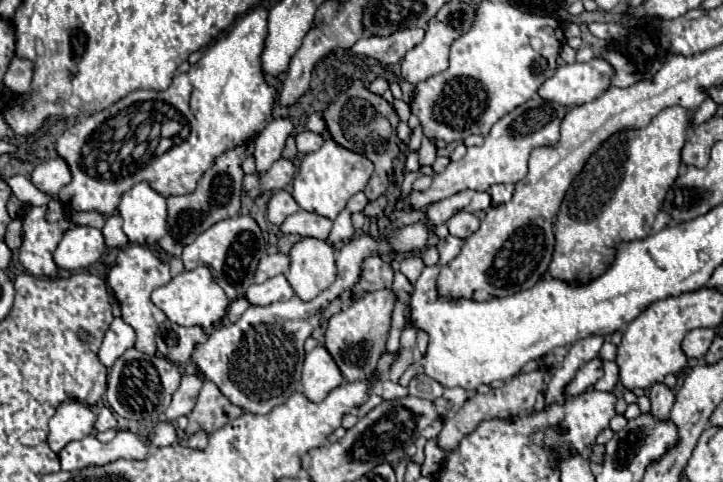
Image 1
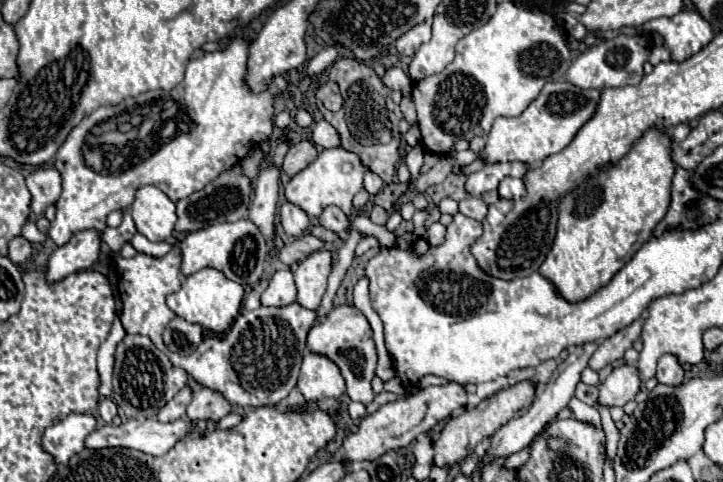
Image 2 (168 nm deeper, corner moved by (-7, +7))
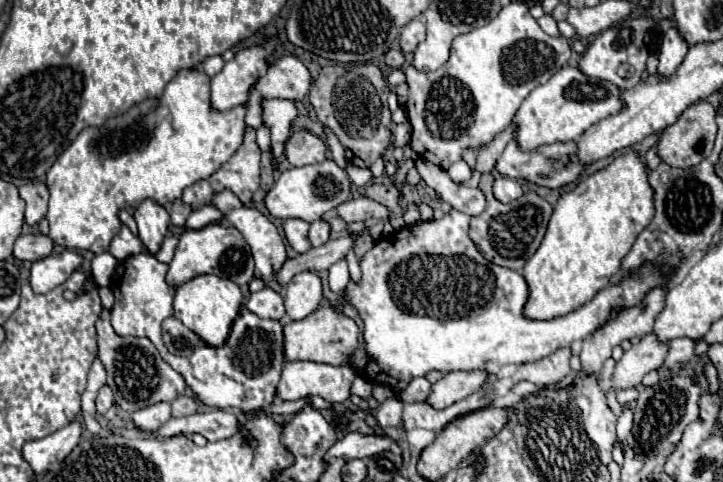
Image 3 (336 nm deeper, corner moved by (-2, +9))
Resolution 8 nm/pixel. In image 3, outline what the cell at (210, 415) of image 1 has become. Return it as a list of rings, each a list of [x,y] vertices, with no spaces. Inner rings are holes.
[[[179,395],[173,403],[173,417],[185,417],[185,415],[193,415],[199,411],[199,403],[191,397],[191,395]]]

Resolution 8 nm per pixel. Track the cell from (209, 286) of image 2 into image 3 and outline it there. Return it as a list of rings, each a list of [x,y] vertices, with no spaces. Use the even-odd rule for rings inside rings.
[[[197,275],[191,281],[177,287],[173,309],[175,309],[175,317],[185,327],[195,331],[205,343],[219,347],[225,343],[225,339],[229,335],[229,329],[241,309],[241,303],[243,303],[241,289],[233,281],[221,279],[217,275]]]

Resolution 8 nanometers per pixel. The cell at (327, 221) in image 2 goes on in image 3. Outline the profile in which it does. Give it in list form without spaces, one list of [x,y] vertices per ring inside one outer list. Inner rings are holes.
[[[359,197],[359,199],[351,199],[339,205],[337,215],[345,223],[355,223],[355,221],[365,221],[365,219],[385,219],[389,217],[389,211],[373,199]]]

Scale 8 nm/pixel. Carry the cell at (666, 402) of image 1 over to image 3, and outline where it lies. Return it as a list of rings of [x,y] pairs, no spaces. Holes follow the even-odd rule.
[[[687,337],[669,341],[669,353],[663,361],[663,367],[669,371],[679,371],[683,365],[687,365],[693,359],[693,349],[695,349],[695,341]]]

